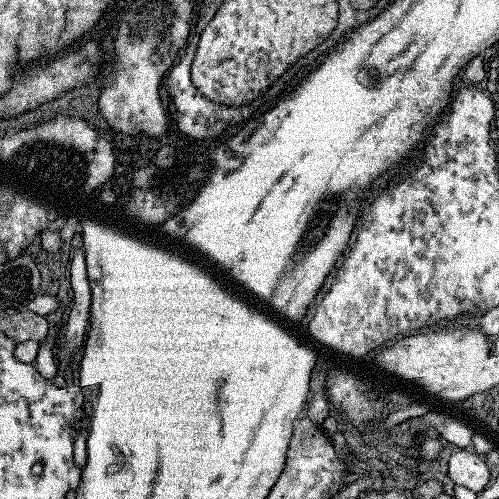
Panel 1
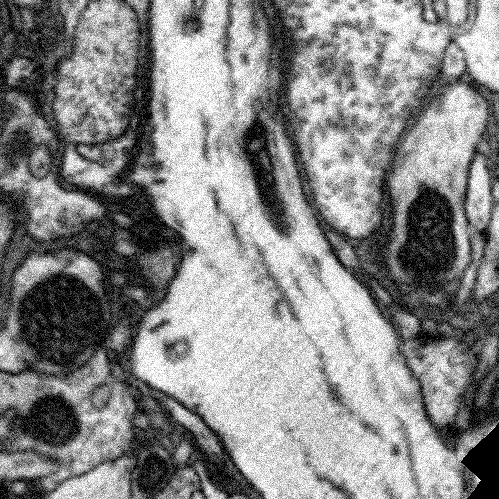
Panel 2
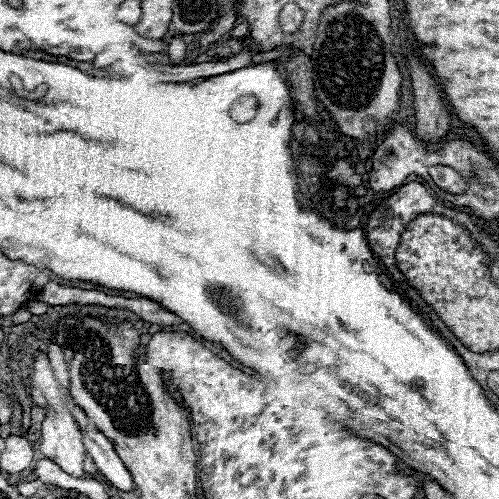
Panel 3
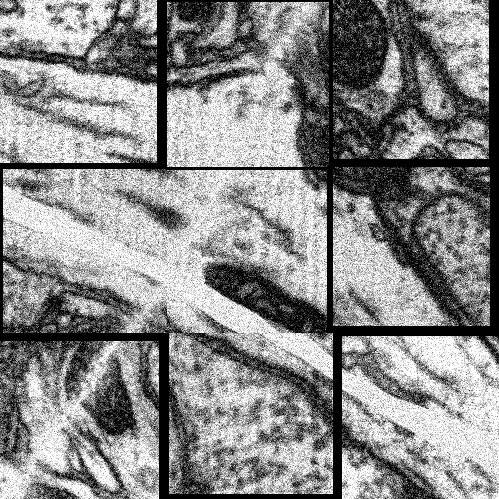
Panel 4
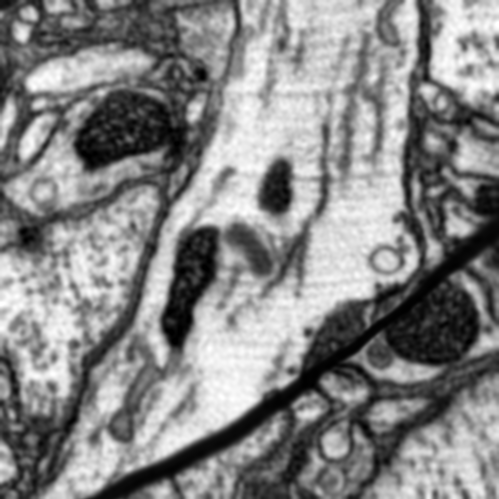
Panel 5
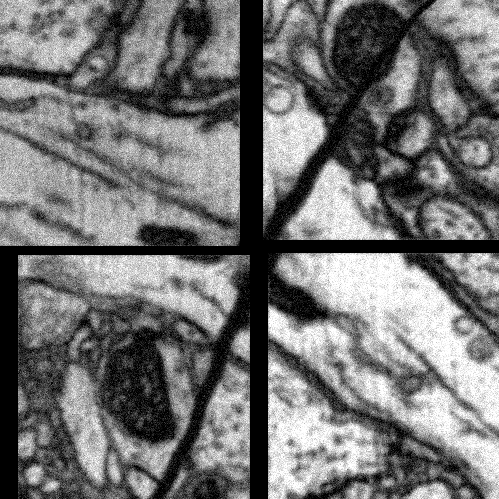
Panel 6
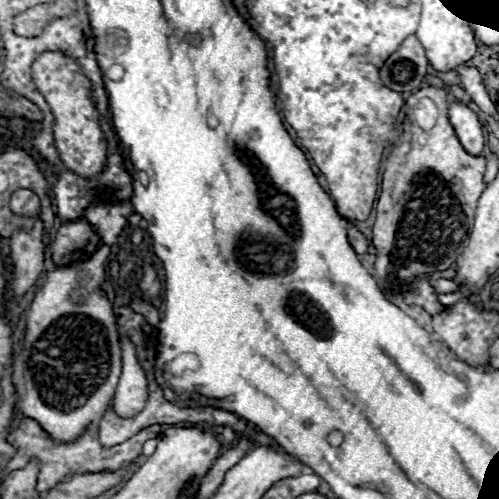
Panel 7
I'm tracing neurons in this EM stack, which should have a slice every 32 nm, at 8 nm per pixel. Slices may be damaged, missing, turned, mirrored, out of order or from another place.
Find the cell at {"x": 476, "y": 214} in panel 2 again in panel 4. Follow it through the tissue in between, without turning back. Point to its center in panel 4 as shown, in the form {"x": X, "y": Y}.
{"x": 96, "y": 466}

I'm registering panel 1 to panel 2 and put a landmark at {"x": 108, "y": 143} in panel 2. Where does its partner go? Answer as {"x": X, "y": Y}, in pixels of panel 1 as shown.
{"x": 220, "y": 106}

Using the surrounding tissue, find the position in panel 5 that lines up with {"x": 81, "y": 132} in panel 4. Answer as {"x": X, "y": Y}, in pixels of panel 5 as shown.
{"x": 344, "y": 98}

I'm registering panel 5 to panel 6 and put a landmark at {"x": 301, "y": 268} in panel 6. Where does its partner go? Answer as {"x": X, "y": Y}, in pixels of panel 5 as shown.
{"x": 208, "y": 318}

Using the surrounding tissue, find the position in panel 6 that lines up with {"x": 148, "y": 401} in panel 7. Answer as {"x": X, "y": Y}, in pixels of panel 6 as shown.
{"x": 286, "y": 55}

